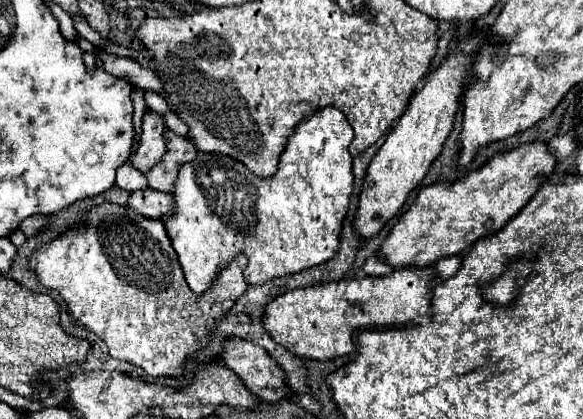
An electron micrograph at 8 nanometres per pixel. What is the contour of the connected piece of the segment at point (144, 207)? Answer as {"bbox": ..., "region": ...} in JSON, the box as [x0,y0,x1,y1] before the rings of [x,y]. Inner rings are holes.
{"bbox":[128,188,174,218],"region":[[[154,188],[134,190],[134,192],[130,192],[128,206],[142,216],[162,218],[162,214],[168,214],[172,210],[174,196],[166,194],[166,192],[158,192]]]}

